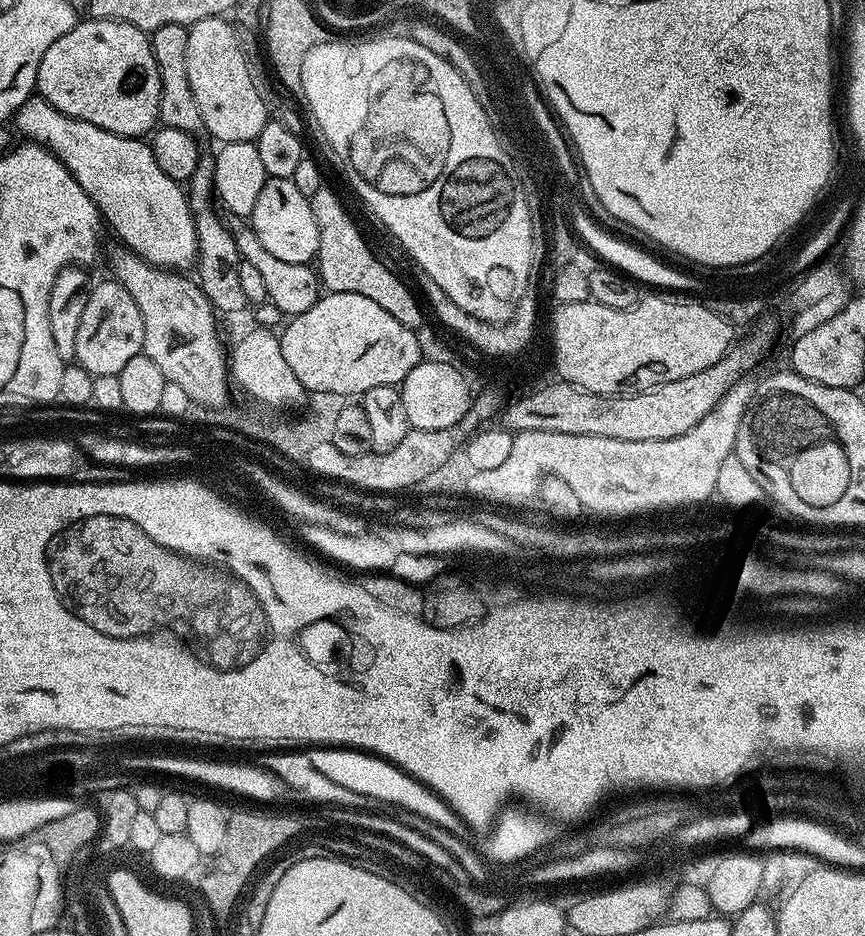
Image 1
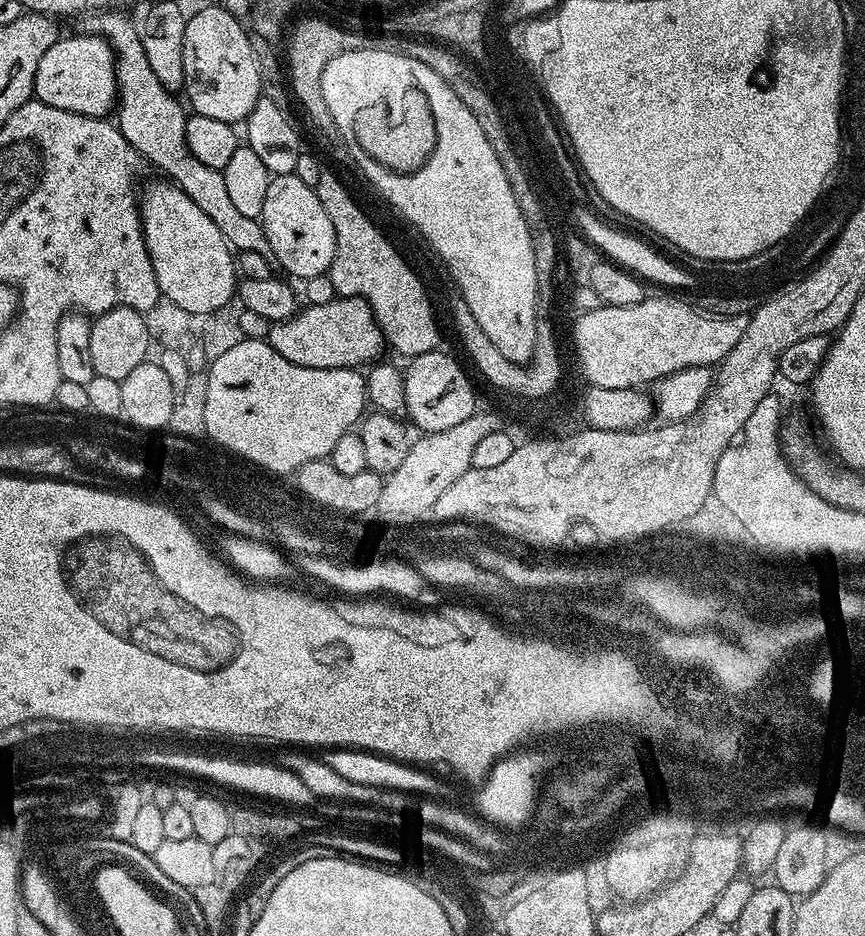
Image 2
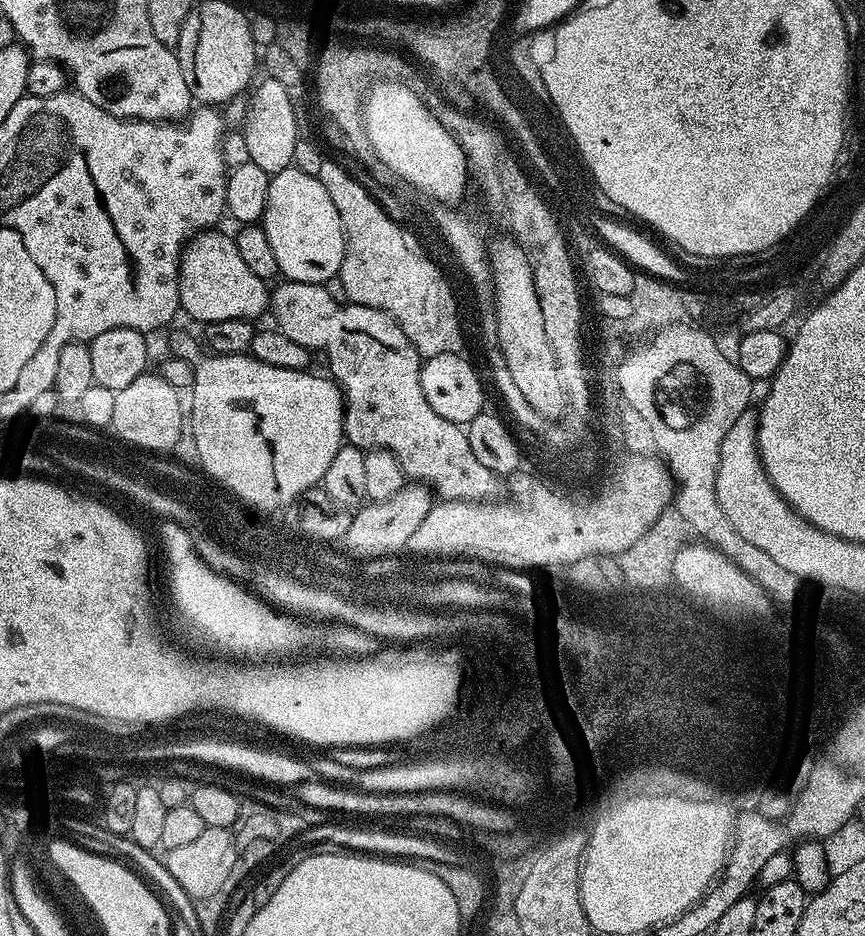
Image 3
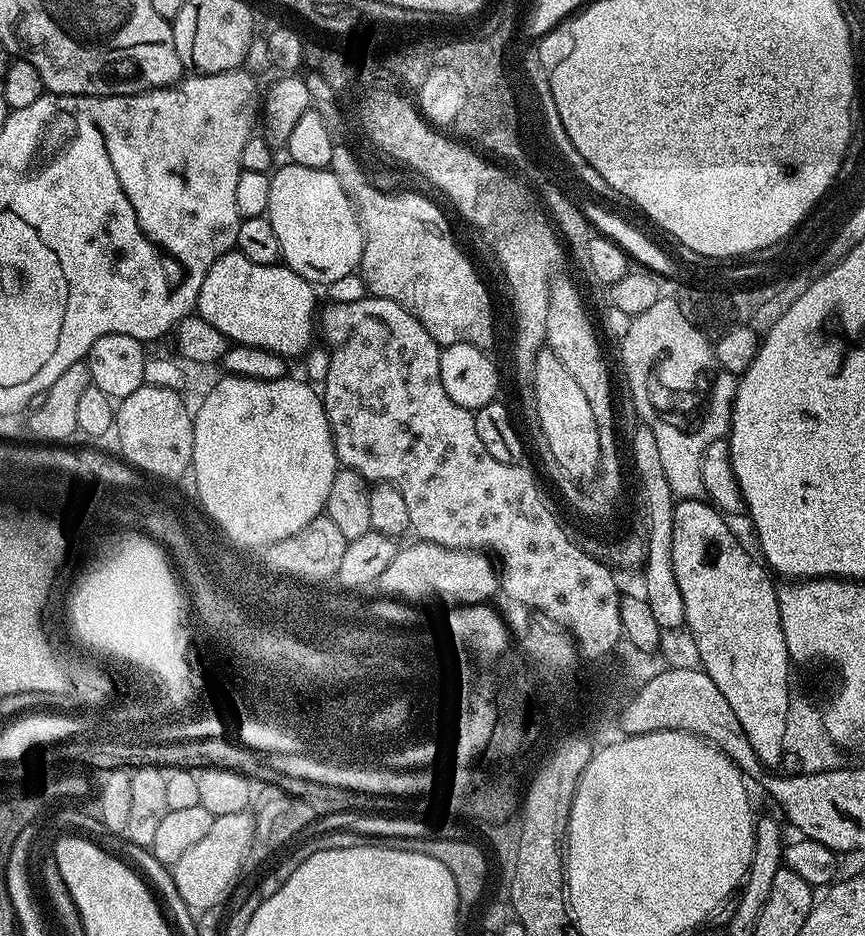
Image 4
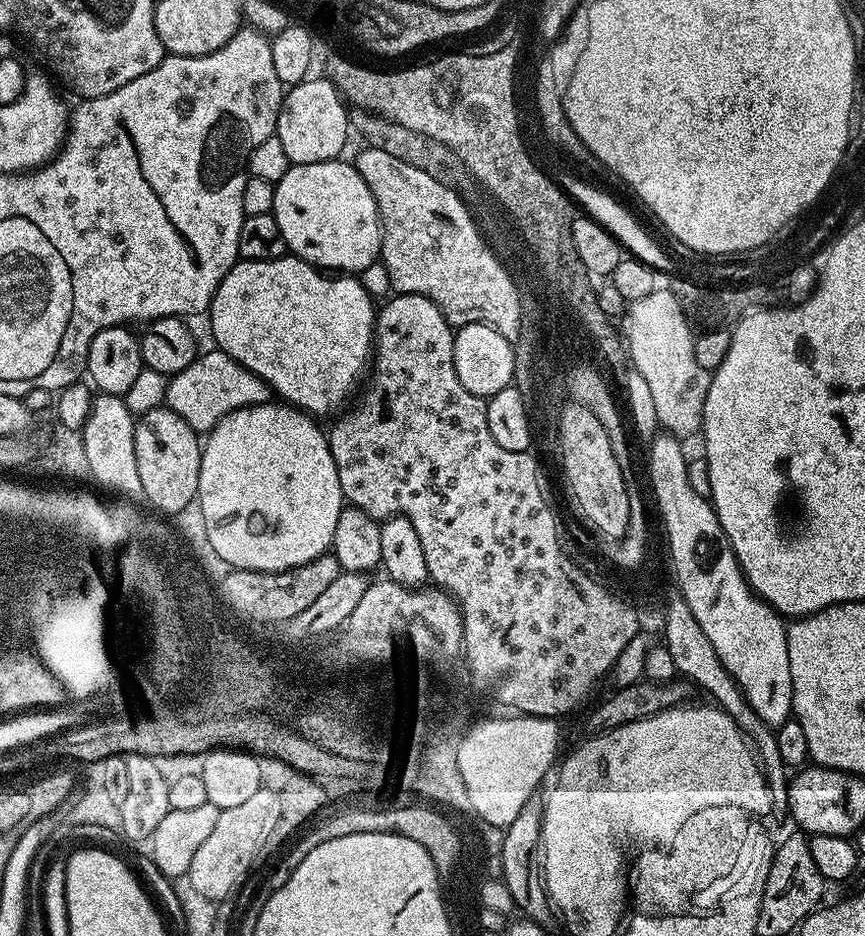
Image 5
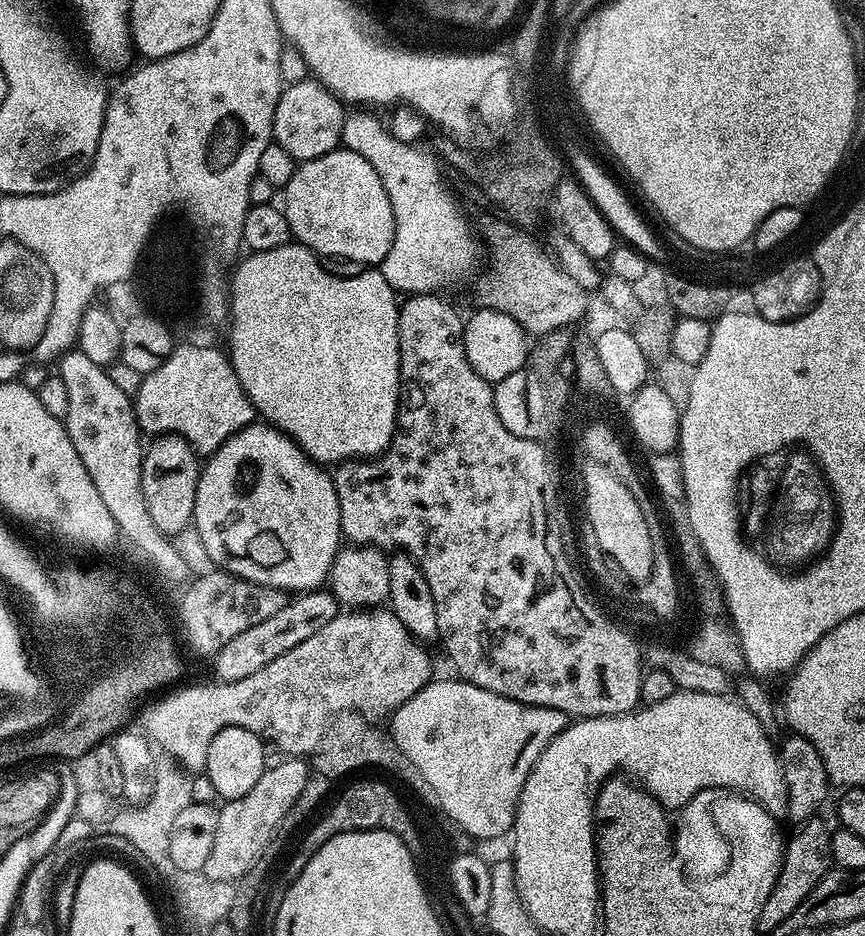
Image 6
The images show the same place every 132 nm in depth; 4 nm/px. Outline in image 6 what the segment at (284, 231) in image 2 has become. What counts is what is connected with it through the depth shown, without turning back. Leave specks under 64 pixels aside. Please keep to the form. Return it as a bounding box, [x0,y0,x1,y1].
[282,146,394,266]

